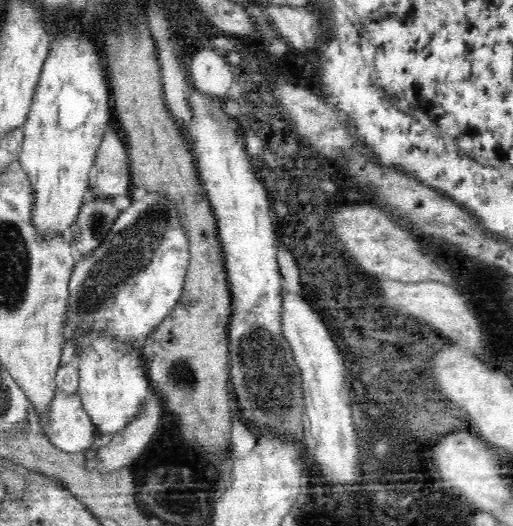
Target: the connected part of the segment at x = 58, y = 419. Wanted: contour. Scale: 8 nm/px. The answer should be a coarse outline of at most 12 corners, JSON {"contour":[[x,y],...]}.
{"contour":[[56,390],[45,434],[56,448],[80,452],[98,433],[79,393]]}

